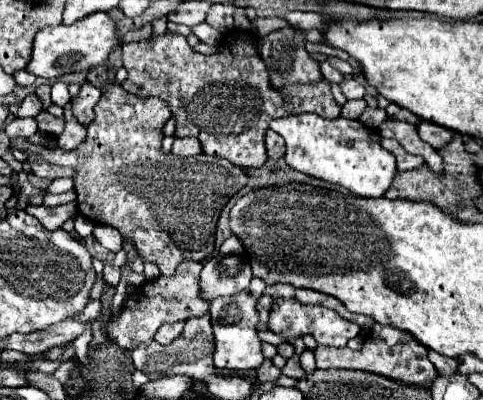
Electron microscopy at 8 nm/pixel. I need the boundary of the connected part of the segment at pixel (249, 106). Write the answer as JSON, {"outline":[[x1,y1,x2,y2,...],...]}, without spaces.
{"outline":[[227,32,219,44,219,54,215,56,195,52,185,36,177,34,161,34,123,44,127,80,121,86,141,98,157,96,165,100,177,120,177,138,195,136,205,154,227,158,239,168,259,168,267,160,265,132,273,118,303,112,339,118,341,106,335,102,329,82,273,88,265,62,253,48,253,38,255,34,251,32]]}

